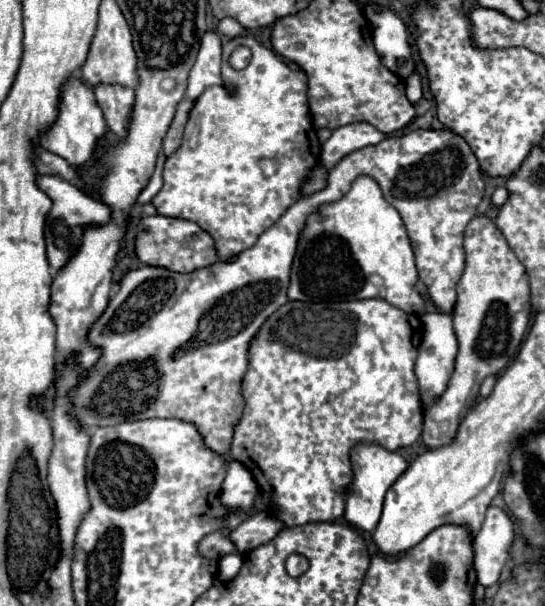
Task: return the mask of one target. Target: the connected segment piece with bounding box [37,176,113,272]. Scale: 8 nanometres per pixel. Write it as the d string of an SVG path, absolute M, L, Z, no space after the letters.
M37 176L39 188L53 200L53 208L47 214L47 228L45 228L45 238L47 238L47 260L53 272L59 272L75 254L77 248L81 246L83 234L91 226L105 226L111 220L113 210L103 204L101 200L83 194L79 188L73 184L65 182L59 176Z

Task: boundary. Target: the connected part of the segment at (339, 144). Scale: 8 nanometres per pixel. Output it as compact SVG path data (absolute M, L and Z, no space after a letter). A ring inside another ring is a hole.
M353 122L341 128L335 128L331 138L323 144L321 164L331 170L343 156L361 150L371 144L379 144L385 136L367 122Z

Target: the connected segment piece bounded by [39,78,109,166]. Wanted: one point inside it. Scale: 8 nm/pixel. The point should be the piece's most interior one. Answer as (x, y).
(80, 123)

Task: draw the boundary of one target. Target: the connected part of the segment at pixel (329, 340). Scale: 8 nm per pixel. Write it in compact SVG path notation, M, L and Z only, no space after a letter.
M379 298L351 300L351 302L309 302L309 304L289 300L275 314L271 314L271 318L267 318L265 324L259 328L257 336L249 342L249 350L247 350L249 368L247 368L247 372L243 376L243 384L241 384L245 408L243 408L241 420L235 424L235 430L233 430L231 458L245 464L245 468L249 468L249 472L253 474L259 488L271 496L271 500L273 500L271 512L279 520L283 520L285 526L301 526L307 522L333 522L343 516L345 492L349 490L349 484L353 482L351 450L355 446L379 444L385 450L397 450L403 446L411 446L421 436L423 404L419 398L419 384L417 384L417 378L413 372L419 344L421 344L421 330L419 330L417 318L413 314L407 314L407 312L391 306L385 300L379 300Z

